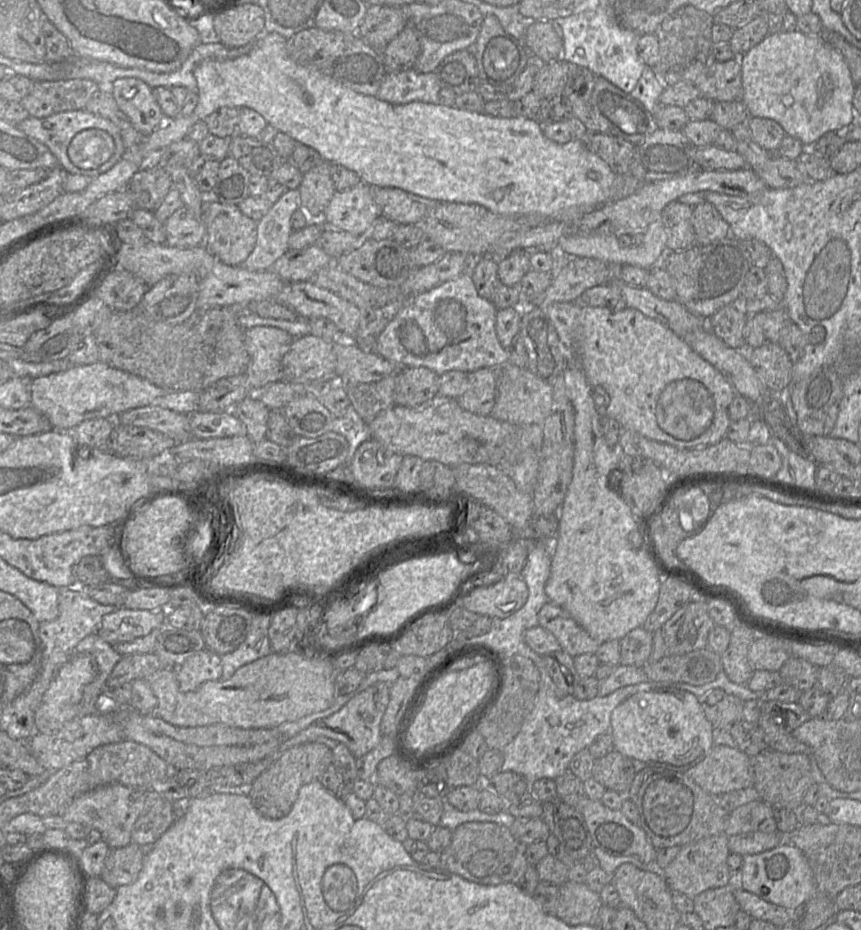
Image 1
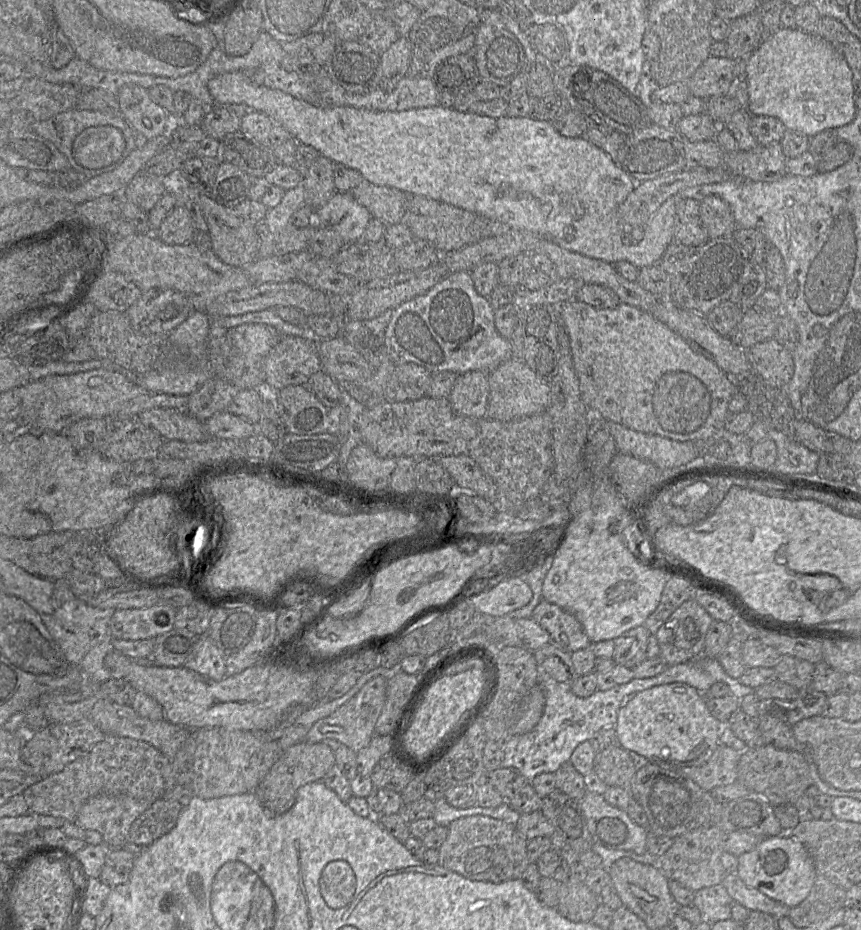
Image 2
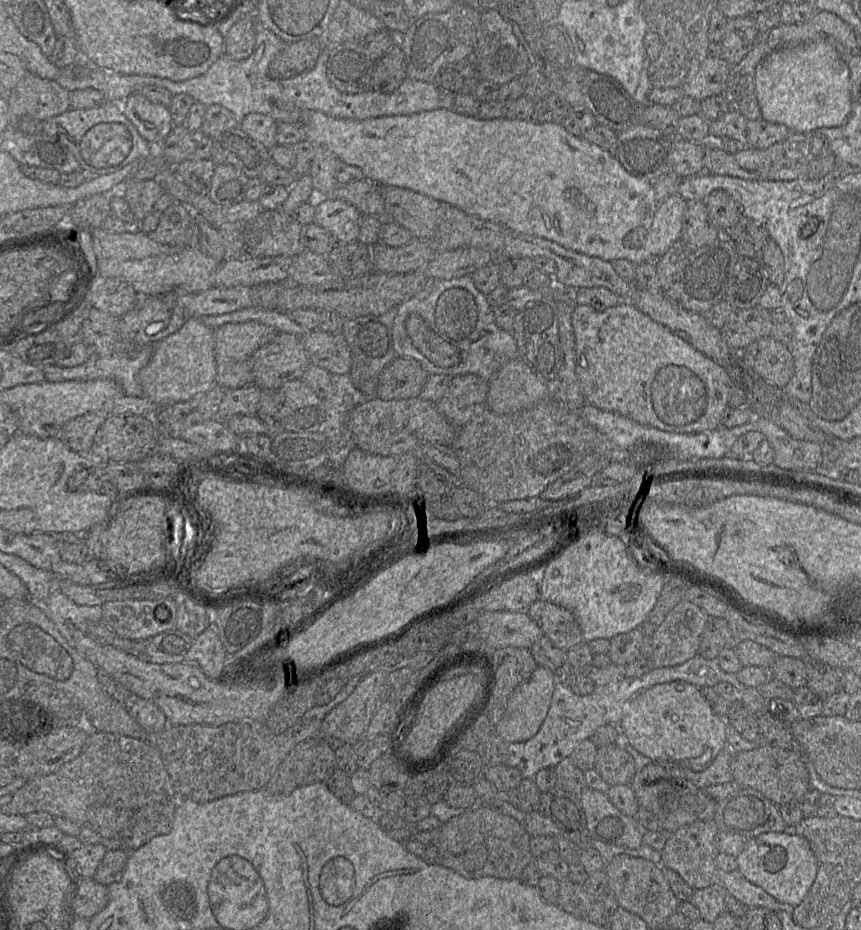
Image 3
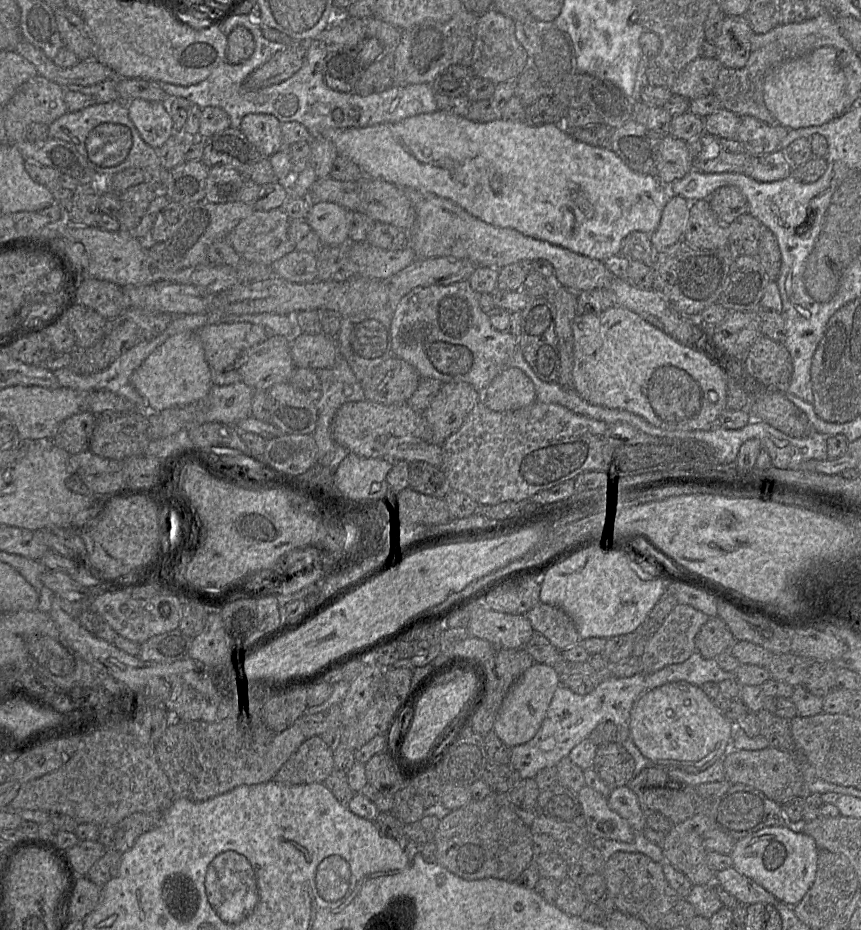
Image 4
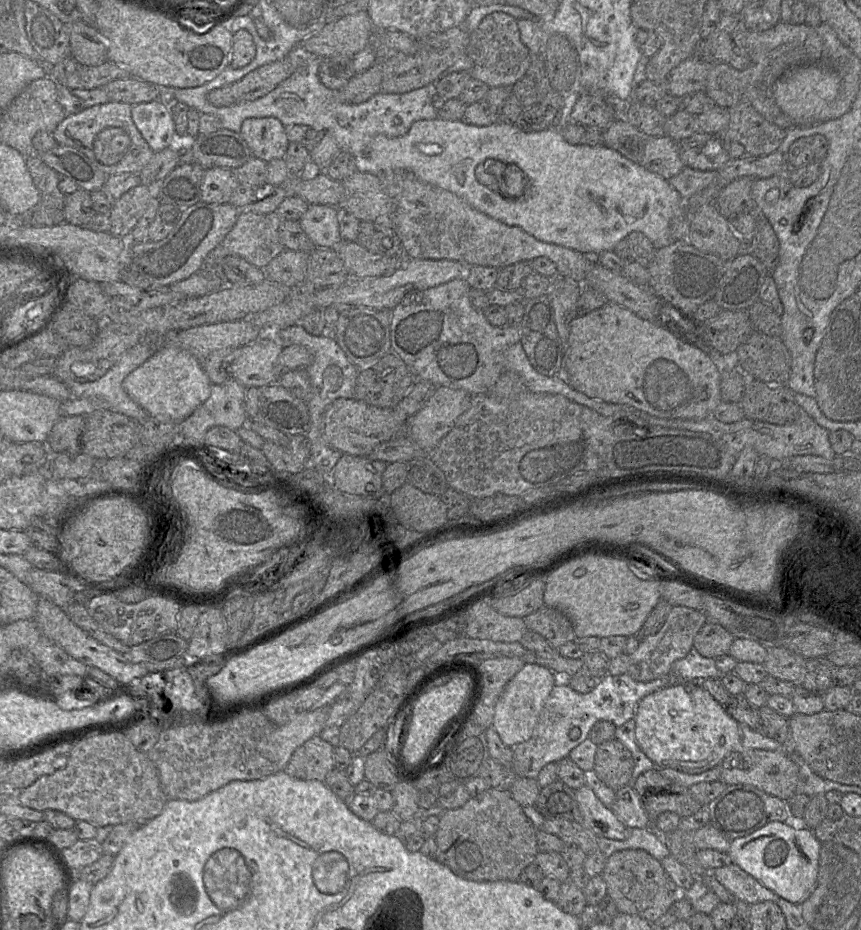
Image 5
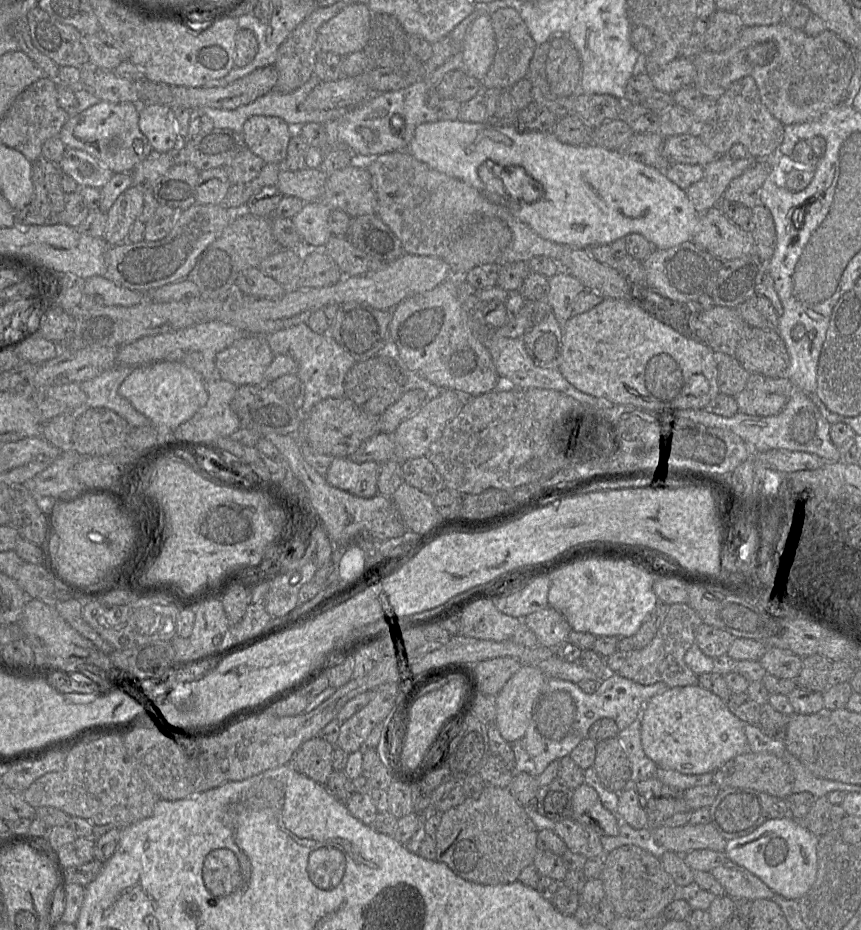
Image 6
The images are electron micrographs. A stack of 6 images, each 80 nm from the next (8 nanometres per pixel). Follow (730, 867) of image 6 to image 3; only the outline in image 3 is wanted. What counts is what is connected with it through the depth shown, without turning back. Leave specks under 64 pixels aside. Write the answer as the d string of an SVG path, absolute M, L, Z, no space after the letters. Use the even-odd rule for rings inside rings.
M738 870L721 873L720 883L727 893L748 908L763 907L775 912L786 910L792 913L793 911L793 907L777 901L761 887L748 881Z

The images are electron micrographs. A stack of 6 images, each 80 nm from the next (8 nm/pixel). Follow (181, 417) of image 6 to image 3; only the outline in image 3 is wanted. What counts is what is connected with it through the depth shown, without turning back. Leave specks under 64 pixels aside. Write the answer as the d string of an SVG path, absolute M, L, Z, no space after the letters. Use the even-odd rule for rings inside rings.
M189 317L176 332L153 346L149 362L139 371L138 383L144 397L158 406L185 402L209 391L217 376L214 329L206 326L201 317Z

